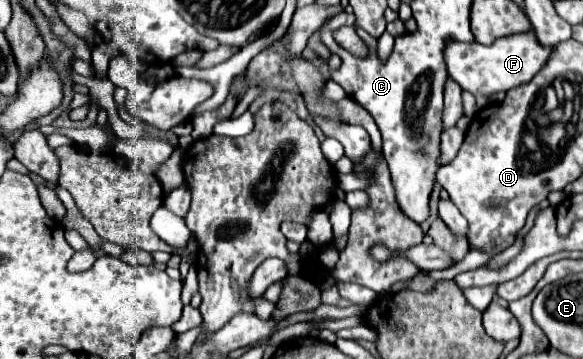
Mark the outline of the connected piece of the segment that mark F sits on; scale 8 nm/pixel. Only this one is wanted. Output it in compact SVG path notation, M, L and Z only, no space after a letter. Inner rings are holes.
M534 30L524 34L512 34L508 38L498 38L490 46L478 42L456 42L452 40L444 48L444 60L448 66L448 74L462 86L476 96L478 106L486 104L486 96L494 92L508 92L512 88L528 84L534 74L548 62L552 54L552 46L544 46L538 42Z

